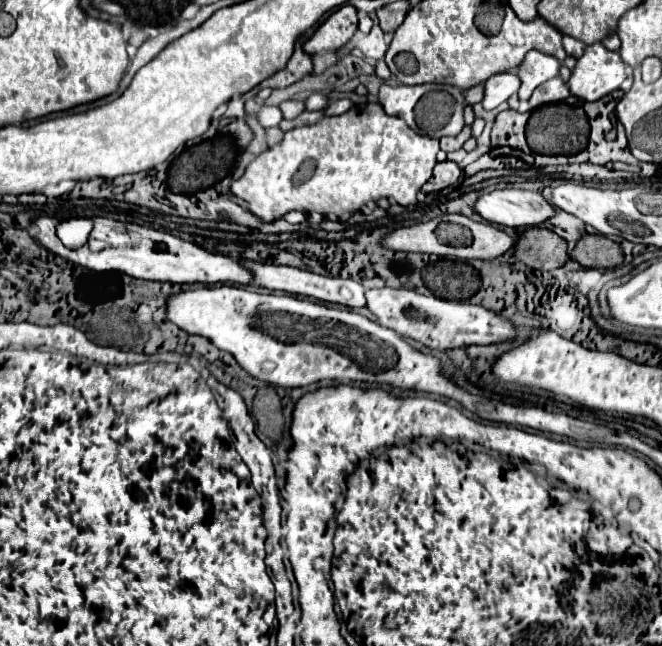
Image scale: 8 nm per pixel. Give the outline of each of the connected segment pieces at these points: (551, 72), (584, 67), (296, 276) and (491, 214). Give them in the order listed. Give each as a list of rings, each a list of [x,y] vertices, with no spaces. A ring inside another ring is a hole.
[[[538,52],[526,54],[522,64],[516,68],[516,76],[522,82],[520,90],[518,90],[518,98],[528,100],[536,86],[558,76],[558,68],[560,68],[560,62],[556,58],[550,58],[546,54],[538,54]]]
[[[598,42],[594,46],[588,46],[584,56],[576,62],[568,80],[568,88],[572,96],[594,102],[618,90],[624,80],[626,70],[620,54],[606,50]]]
[[[246,262],[246,266],[250,266],[250,270],[254,270],[254,280],[258,286],[270,288],[270,290],[280,290],[280,292],[288,292],[288,294],[296,294],[296,296],[306,296],[318,302],[332,302],[332,304],[340,304],[346,308],[362,308],[366,306],[366,298],[364,292],[366,288],[360,282],[354,280],[344,280],[344,278],[332,278],[332,276],[320,276],[308,270],[300,270],[300,268],[290,268],[290,266],[276,266],[276,264],[260,264],[260,262]]]
[[[494,190],[476,202],[476,212],[500,226],[530,228],[550,220],[556,214],[556,206],[538,192],[528,190]]]

